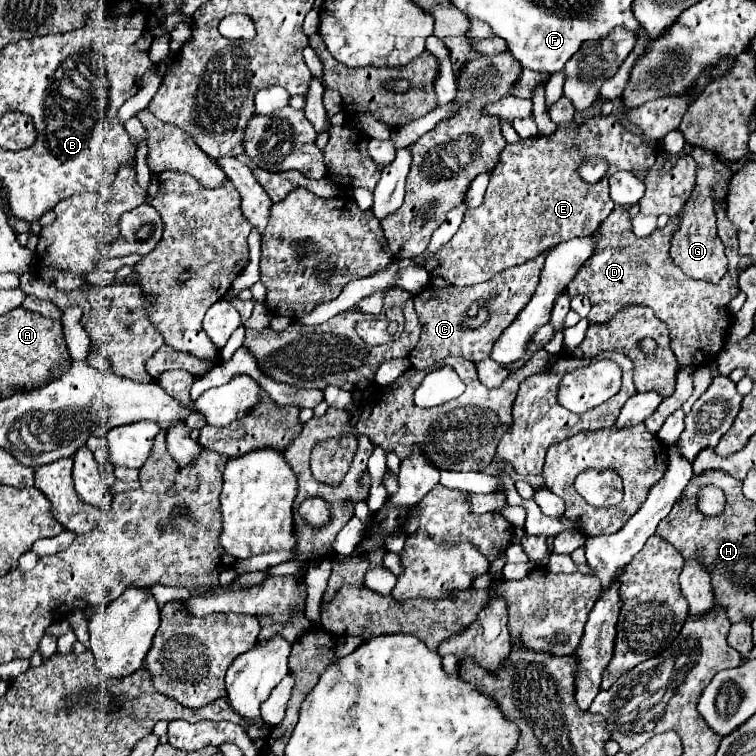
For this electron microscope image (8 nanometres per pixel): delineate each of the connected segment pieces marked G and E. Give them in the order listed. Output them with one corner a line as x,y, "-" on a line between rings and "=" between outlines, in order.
692,148
690,156
694,158
698,172
696,172
696,188
692,196
688,198
684,210
682,210
682,226
672,238
672,248
670,256
674,264
692,280
706,280
710,284
718,284
722,276
726,274
726,254
724,254
724,244
720,236
716,234
716,212
714,204
718,198
724,198
728,192
728,182
732,178
730,168
718,160
716,154
710,154
704,148
=
596,114
572,128
558,126
552,136
534,136
528,140
518,140
516,144
508,144
500,156
500,162
496,164
496,170
490,174
484,202
466,212
460,230
450,242
426,256
424,270
430,274
430,278
442,278
452,286
474,286
490,280
494,274
510,266
520,266
530,258
536,258
560,242
592,236
604,218
608,218
608,214
614,210
614,202
608,196
608,178
598,184
586,184
578,176
576,170
586,156
606,158
610,162
610,172
646,172
656,162
654,148
650,148
642,136
626,130
618,118
602,114

